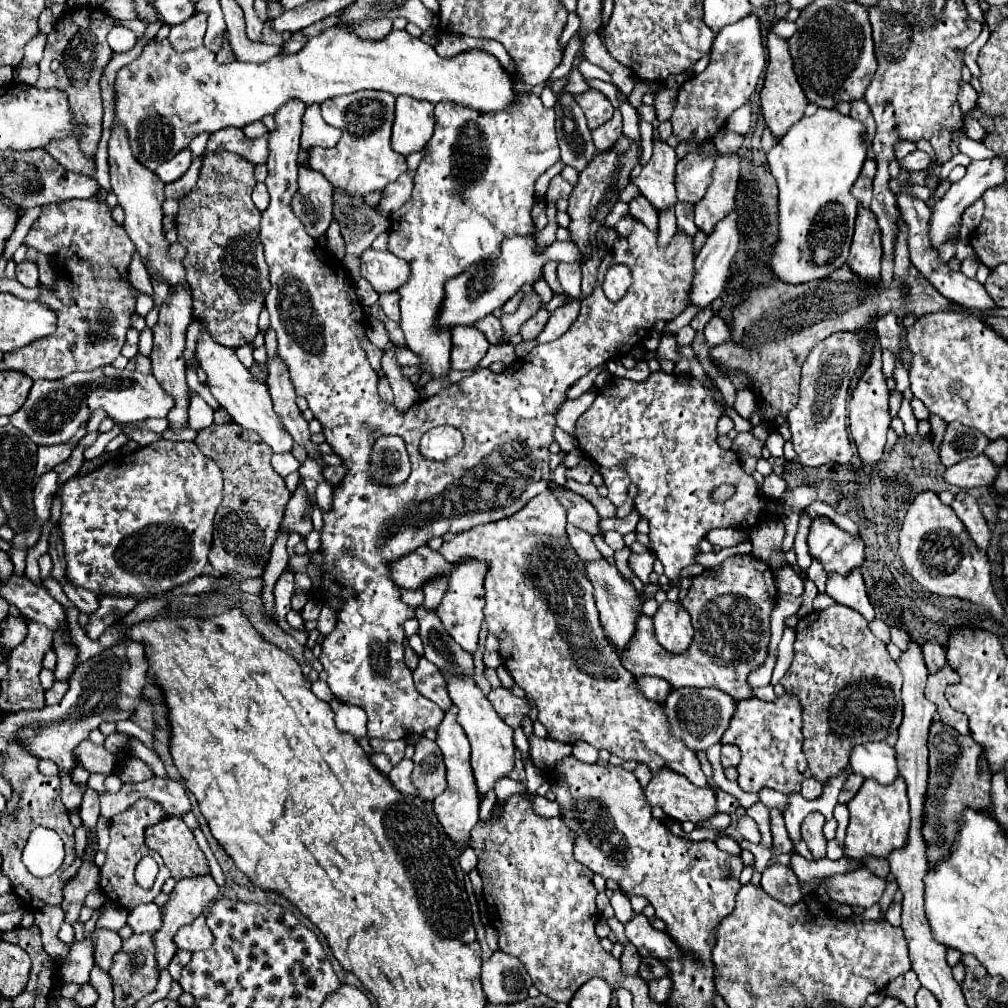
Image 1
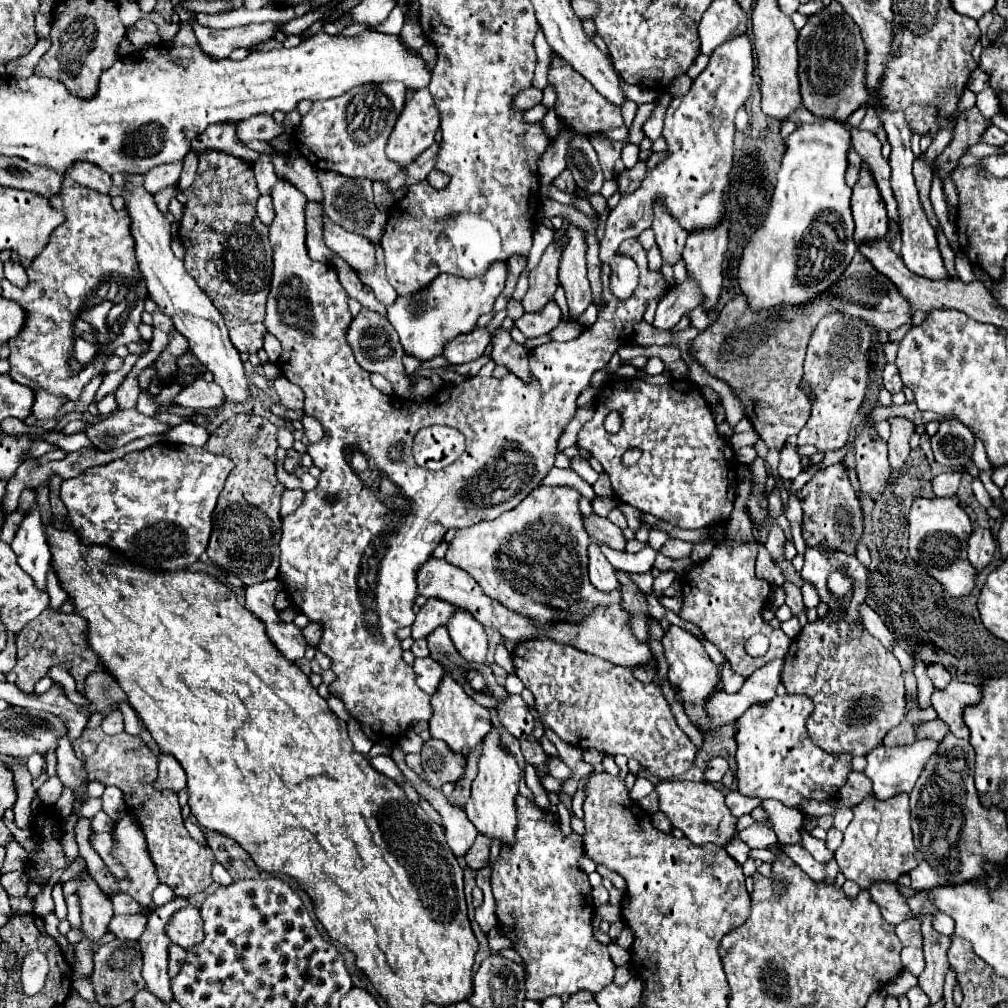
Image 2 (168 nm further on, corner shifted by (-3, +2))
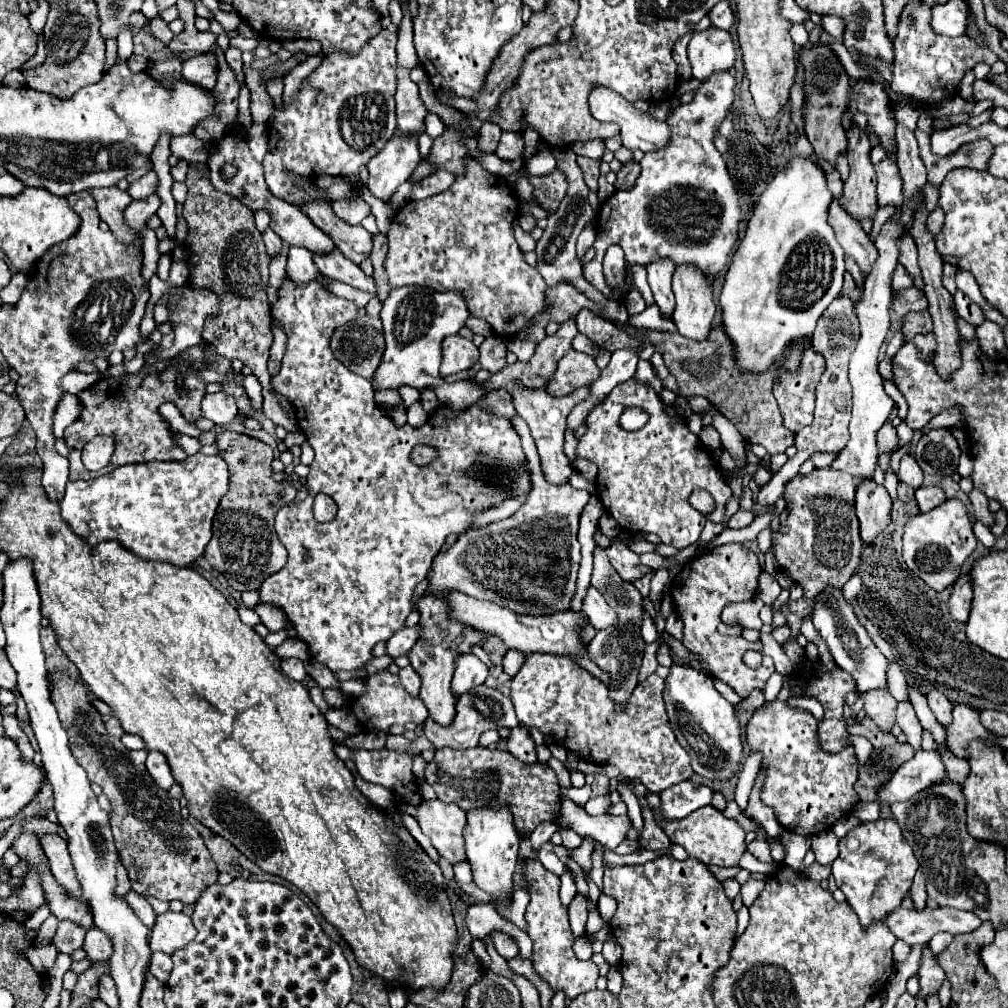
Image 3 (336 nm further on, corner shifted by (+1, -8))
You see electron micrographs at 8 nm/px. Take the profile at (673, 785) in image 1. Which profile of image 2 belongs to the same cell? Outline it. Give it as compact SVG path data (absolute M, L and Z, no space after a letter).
M660 782L656 786L660 794L660 810L668 816L670 824L678 830L684 832L688 840L694 844L702 846L706 842L712 842L716 846L726 846L734 836L736 836L736 822L724 802L724 794L712 786L712 784L702 784L702 782Z

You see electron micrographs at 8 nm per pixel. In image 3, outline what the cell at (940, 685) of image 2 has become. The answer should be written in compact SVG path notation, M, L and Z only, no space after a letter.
M934 688L934 690L928 692L926 698L928 698L928 706L930 706L930 710L934 712L936 720L938 720L942 726L950 724L950 720L952 720L952 702L944 696L944 692L938 690L938 688Z

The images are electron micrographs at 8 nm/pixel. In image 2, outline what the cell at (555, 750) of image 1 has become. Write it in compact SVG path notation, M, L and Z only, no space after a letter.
M550 758L548 760L548 768L550 768L550 776L554 776L554 778L558 778L562 782L572 778L572 770L560 758Z

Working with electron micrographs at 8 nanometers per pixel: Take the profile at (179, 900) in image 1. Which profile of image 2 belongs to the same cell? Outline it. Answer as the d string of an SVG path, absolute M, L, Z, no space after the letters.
M176 898L148 916L146 932L140 938L142 948L142 978L146 982L146 990L150 990L158 1000L164 1004L172 1002L170 992L170 978L168 978L168 946L170 938L166 936L164 928L166 922L172 918L172 914L180 908L188 906L186 898Z

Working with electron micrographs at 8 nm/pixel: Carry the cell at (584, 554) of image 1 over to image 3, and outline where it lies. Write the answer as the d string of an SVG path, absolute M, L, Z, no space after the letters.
M592 584L588 586L588 592L582 600L582 612L586 612L586 616L590 616L590 624L596 630L608 628L616 620L616 612L608 606L604 596Z

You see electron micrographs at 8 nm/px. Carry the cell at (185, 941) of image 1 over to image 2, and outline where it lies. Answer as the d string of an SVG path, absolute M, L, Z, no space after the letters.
M186 906L178 910L166 926L166 936L182 948L190 948L202 942L204 932L202 932L202 918L200 918L198 908Z

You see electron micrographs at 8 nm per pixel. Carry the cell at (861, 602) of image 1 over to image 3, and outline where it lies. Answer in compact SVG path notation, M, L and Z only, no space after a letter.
M890 662L890 666L888 666L888 688L890 688L890 692L896 696L898 702L908 700L906 680L904 680L904 674L902 674L898 662Z

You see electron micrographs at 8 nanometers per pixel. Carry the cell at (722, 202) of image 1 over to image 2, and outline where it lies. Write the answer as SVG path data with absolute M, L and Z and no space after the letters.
M724 220L718 228L710 228L704 232L694 232L688 236L684 252L682 252L682 260L686 266L686 272L690 278L696 280L700 292L702 292L702 308L706 312L712 312L718 298L720 298L720 290L722 290L722 260L724 260L724 252L728 248L728 226L730 222Z

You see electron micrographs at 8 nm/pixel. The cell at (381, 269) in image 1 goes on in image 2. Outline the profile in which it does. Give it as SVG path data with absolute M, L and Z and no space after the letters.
M326 214L322 216L322 222L326 246L330 246L332 252L336 252L356 270L374 270L374 246L366 238L344 230L336 222L330 222Z

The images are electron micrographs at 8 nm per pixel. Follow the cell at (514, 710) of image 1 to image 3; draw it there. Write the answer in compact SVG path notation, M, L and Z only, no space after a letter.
M516 726L510 730L510 736L508 736L508 750L520 758L522 762L536 762L536 754L534 754L534 740L532 736L528 734L528 730L524 726Z

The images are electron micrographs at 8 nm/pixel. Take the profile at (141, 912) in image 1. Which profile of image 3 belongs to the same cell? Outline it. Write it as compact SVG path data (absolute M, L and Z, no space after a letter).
M94 926L86 934L84 950L92 962L98 962L98 960L108 960L110 954L114 952L114 946L112 946L112 940L100 928Z

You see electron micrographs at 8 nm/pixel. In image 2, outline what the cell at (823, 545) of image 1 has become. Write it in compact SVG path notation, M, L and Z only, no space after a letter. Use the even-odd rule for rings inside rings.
M818 546L808 548L806 554L804 554L804 568L800 570L800 576L802 576L802 580L810 582L810 584L818 590L820 602L824 602L824 604L828 606L828 612L838 612L838 614L842 612L842 620L846 620L848 624L862 624L862 620L860 620L860 604L866 602L868 570L858 562L856 556L848 556L848 554L844 554L844 552L830 552L830 554L828 554L826 548L818 548ZM834 570L842 570L844 574L848 574L848 576L852 578L852 594L854 594L854 596L852 596L852 600L850 600L850 606L846 606L846 608L840 606L840 600L838 600L838 598L828 590L828 586L826 586L826 580L828 580L828 576L830 576Z

